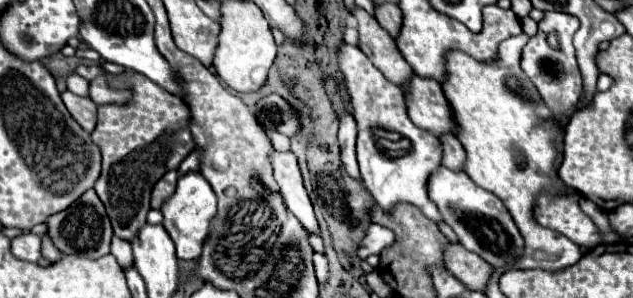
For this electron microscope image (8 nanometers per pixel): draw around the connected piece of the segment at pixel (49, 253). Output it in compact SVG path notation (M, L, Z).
M48 235L41 237L41 253L42 256L50 263L55 263L62 258L62 253L51 243L51 239Z

